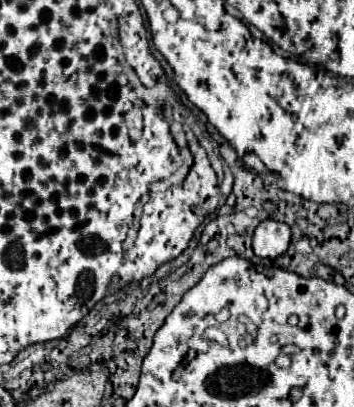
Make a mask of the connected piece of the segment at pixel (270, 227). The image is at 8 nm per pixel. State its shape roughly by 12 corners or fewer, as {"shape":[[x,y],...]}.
{"shape":[[261,221],[253,233],[253,251],[275,259],[291,243],[289,225]]}

